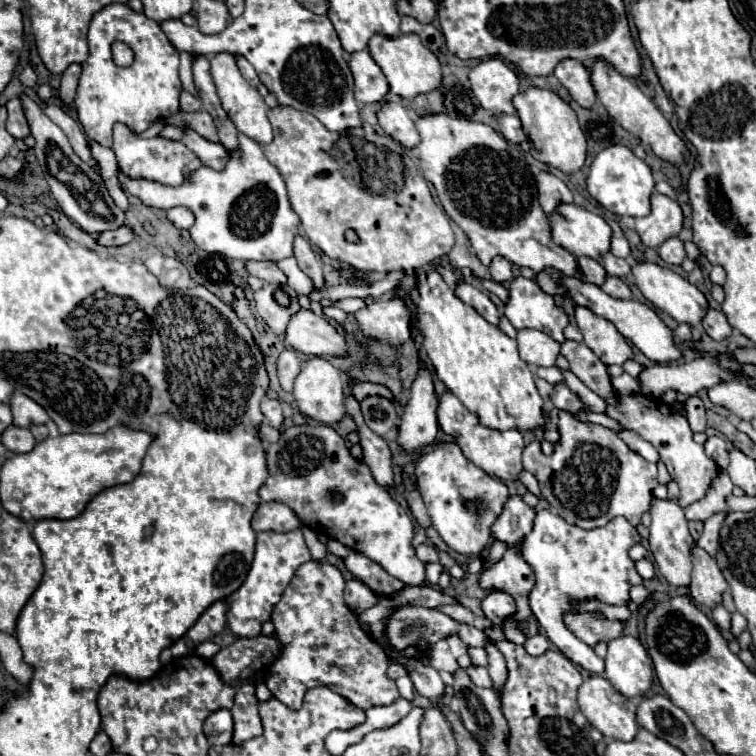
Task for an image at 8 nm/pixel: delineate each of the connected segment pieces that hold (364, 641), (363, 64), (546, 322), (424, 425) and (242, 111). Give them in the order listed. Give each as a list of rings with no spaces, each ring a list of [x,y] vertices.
[[[311,559],[295,571],[281,601],[273,609],[283,653],[267,669],[265,685],[289,709],[301,709],[305,691],[317,685],[337,687],[337,693],[359,709],[389,705],[399,697],[395,681],[387,677],[389,657],[385,649],[363,633],[355,613],[343,601],[343,587],[345,579],[337,567]]]
[[[365,49],[365,51],[353,53],[349,67],[355,79],[355,99],[363,105],[381,103],[389,93],[389,85],[383,71],[369,55],[369,51]]]
[[[515,277],[509,283],[509,301],[505,303],[505,317],[519,329],[537,329],[563,343],[563,329],[569,325],[569,317],[563,307],[555,305],[555,299],[543,293],[533,279]]]
[[[421,363],[411,385],[411,399],[401,417],[397,441],[405,451],[415,451],[425,445],[433,445],[437,431],[437,395],[433,389],[433,375]]]
[[[217,53],[211,57],[211,75],[217,87],[217,95],[221,99],[223,109],[227,111],[227,115],[231,117],[233,125],[237,127],[237,131],[245,133],[247,137],[251,137],[253,141],[265,145],[273,141],[273,133],[271,133],[271,123],[267,119],[267,105],[263,101],[263,97],[255,91],[255,87],[251,87],[239,73],[239,67],[235,63],[235,55],[231,53]]]

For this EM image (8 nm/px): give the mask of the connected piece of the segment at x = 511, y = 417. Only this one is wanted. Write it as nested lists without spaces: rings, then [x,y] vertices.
[[[431,271],[423,283],[417,283],[411,291],[411,299],[417,305],[417,329],[425,337],[423,349],[437,377],[473,415],[477,415],[481,425],[499,431],[535,431],[545,425],[543,399],[535,387],[535,375],[519,357],[517,343],[511,337],[483,321],[471,305],[465,305],[437,271]]]

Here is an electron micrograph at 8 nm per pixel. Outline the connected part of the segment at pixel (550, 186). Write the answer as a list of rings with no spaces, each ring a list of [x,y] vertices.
[[[551,173],[537,175],[537,189],[539,189],[539,203],[547,217],[551,217],[551,213],[555,213],[555,209],[561,203],[573,203],[573,195],[567,189],[567,185]]]

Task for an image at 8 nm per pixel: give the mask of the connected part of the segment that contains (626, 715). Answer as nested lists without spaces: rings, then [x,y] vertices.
[[[591,675],[587,681],[583,681],[577,693],[577,703],[579,703],[581,713],[587,717],[587,721],[591,721],[591,725],[595,725],[595,729],[599,729],[605,737],[617,739],[617,741],[631,741],[635,737],[639,729],[635,721],[637,701],[623,697],[605,677]]]

